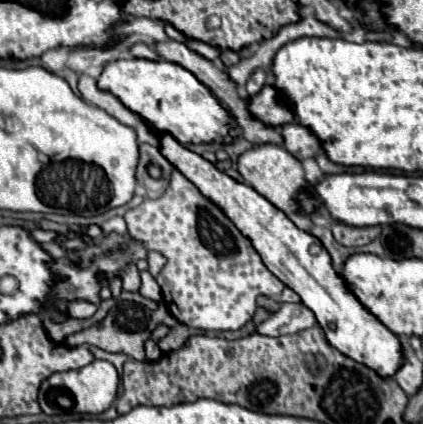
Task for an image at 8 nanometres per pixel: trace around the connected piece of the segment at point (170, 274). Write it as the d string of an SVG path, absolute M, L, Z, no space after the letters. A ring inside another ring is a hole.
M179 171L173 173L173 179L165 195L161 195L159 199L145 199L139 207L129 209L125 213L125 221L129 227L129 235L133 235L133 239L143 241L147 249L159 251L167 257L167 265L157 275L157 283L161 287L169 311L179 323L205 331L235 331L253 317L257 309L257 295L277 297L285 287L265 267L249 239L245 239L241 231L223 215L223 211L217 209L209 199L205 199L197 191L197 187Z

